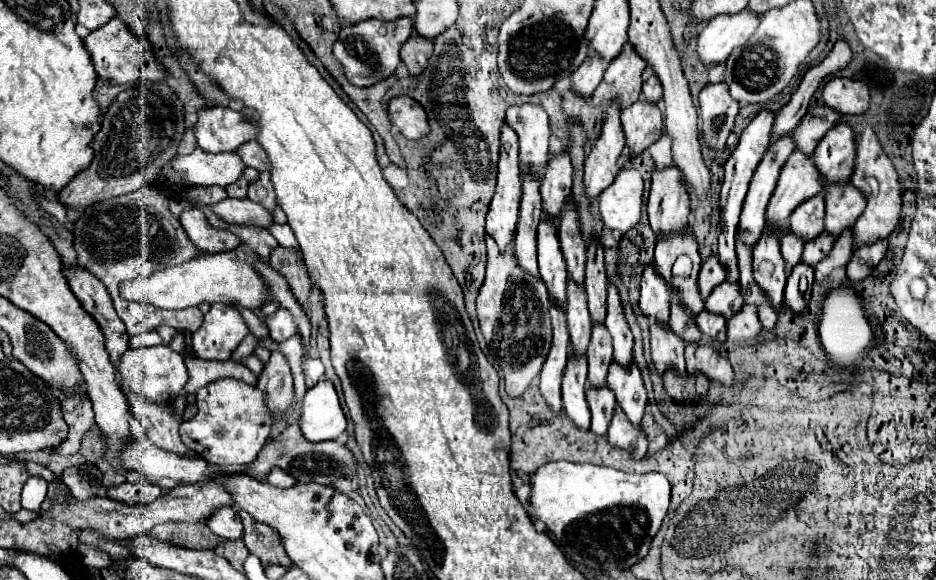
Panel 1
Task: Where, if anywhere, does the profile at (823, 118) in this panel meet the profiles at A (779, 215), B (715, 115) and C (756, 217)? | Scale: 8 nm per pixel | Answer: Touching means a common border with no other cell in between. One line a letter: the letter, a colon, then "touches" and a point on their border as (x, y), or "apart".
A: touches (801, 154)
B: apart
C: touches (792, 142)

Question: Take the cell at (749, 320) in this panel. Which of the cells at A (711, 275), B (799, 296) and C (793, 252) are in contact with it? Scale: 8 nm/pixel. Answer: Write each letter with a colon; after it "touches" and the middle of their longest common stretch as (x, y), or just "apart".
A: apart
B: apart
C: apart

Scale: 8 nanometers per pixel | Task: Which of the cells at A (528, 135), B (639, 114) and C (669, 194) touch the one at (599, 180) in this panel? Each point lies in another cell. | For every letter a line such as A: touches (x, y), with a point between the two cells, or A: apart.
A: apart
B: touches (620, 127)
C: apart

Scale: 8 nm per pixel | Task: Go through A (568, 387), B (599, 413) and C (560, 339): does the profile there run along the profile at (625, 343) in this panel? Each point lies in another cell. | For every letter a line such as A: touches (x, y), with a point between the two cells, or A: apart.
A: apart
B: apart
C: apart

